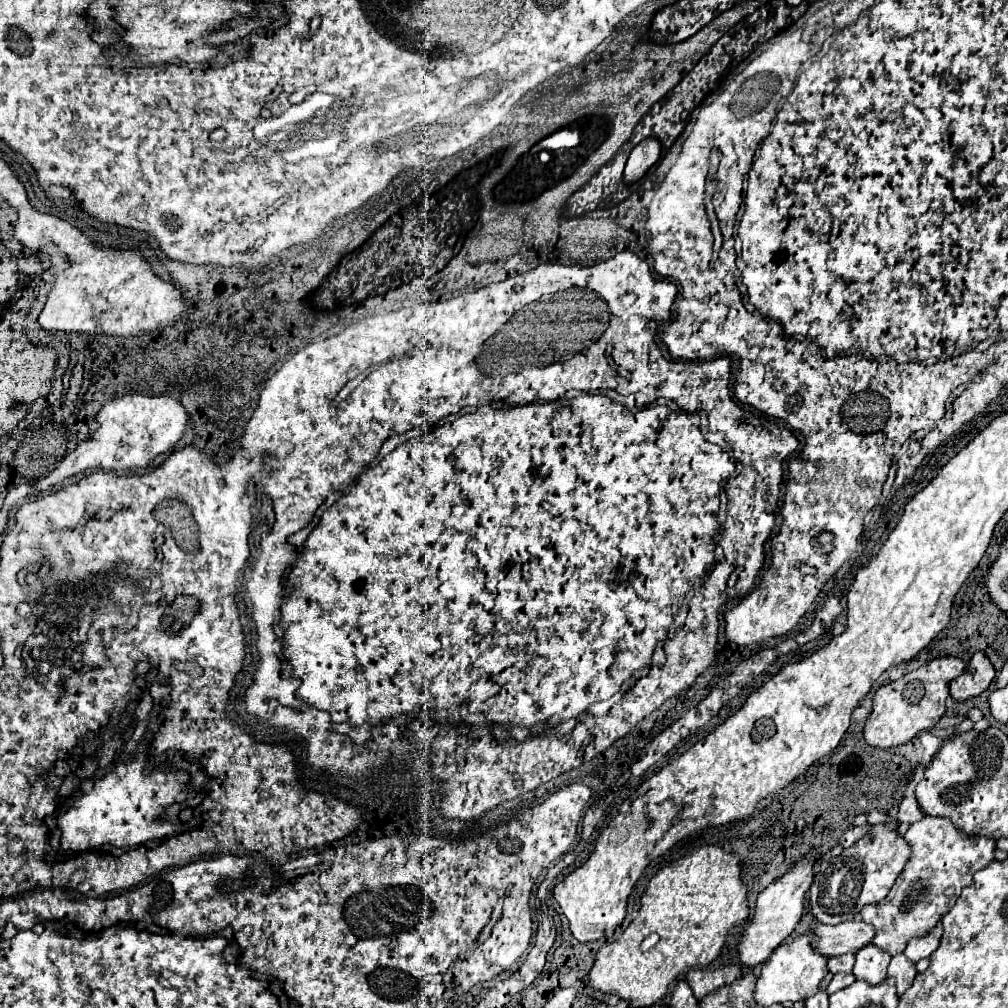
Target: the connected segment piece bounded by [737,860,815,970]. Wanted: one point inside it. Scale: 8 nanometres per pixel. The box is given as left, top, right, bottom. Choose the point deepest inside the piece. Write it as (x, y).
(779, 907)

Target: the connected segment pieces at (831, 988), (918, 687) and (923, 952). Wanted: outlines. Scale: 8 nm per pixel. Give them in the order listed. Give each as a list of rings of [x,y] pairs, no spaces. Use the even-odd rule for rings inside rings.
[[[835,974],[833,980],[831,980],[831,984],[827,986],[827,994],[833,994],[837,990],[843,990],[843,988],[847,988],[853,982],[855,982],[855,976],[853,974]]]
[[[945,656],[945,658],[935,658],[923,664],[921,668],[905,674],[903,678],[881,686],[873,696],[873,710],[863,728],[865,742],[873,748],[893,748],[907,744],[919,732],[933,728],[945,712],[949,682],[957,678],[963,670],[965,664],[959,658]]]
[[[939,922],[928,934],[925,936],[917,936],[909,940],[904,954],[912,962],[919,962],[919,960],[929,959],[931,954],[937,950],[941,937],[943,935],[942,923]]]

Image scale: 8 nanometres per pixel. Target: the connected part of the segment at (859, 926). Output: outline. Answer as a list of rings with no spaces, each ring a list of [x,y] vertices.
[[[851,920],[851,922],[843,922],[843,924],[837,924],[837,926],[825,926],[825,924],[815,924],[809,934],[813,936],[811,938],[811,946],[821,954],[821,956],[841,956],[845,952],[855,952],[867,944],[871,944],[871,938],[873,938],[873,928],[871,924],[865,924],[863,920]]]

